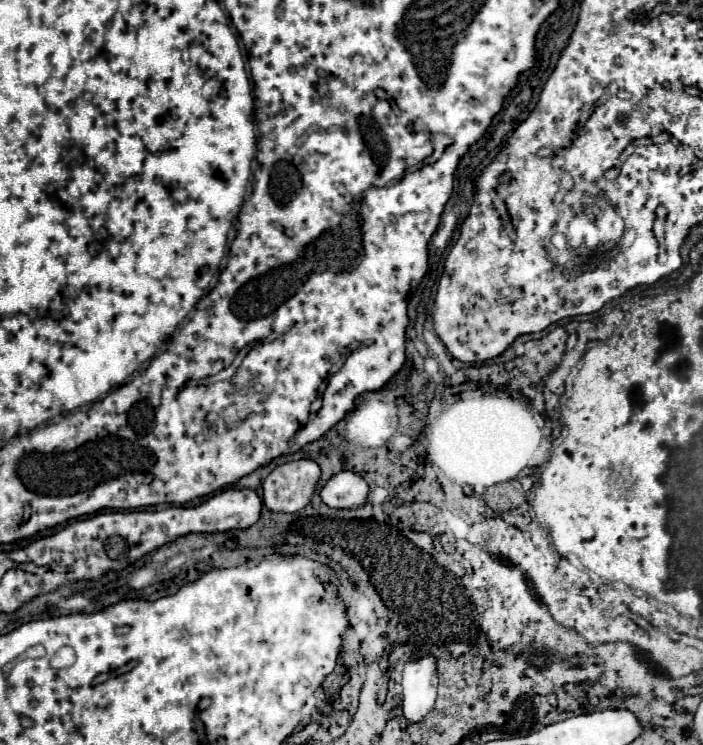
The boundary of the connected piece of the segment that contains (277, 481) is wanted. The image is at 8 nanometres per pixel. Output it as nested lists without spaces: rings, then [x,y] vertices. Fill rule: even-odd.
[[[308,458],[276,466],[264,480],[264,504],[272,512],[300,512],[316,492],[320,466]]]

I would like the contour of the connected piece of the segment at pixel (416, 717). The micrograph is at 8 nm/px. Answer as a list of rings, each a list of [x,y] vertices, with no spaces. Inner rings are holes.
[[[424,656],[418,660],[412,660],[406,664],[404,678],[404,718],[410,724],[422,722],[428,712],[434,710],[436,704],[436,690],[438,690],[438,678],[436,678],[436,664],[432,656]]]

